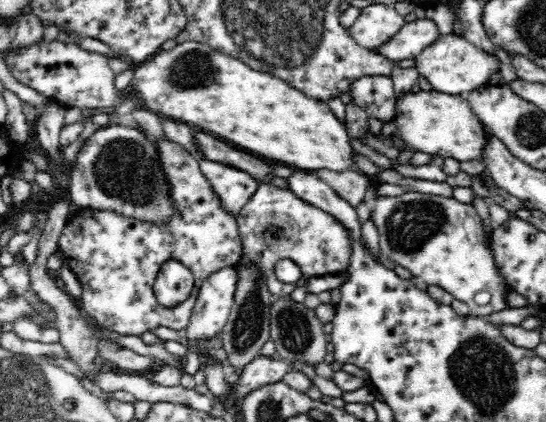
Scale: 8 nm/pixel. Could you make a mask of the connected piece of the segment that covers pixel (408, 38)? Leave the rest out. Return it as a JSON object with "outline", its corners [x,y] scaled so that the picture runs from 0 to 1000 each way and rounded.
{"outline":[[[789,43],[762,45],[742,57],[742,64],[705,109],[687,118],[705,137],[731,145],[738,137],[760,142],[789,104],[810,85],[804,62]]]}

